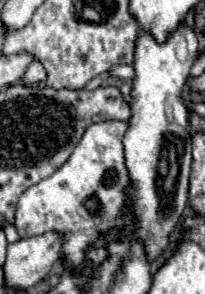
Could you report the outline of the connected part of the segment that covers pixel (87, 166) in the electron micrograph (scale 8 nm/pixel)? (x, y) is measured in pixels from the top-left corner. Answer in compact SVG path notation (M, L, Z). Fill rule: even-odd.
M108 120L90 124L74 148L72 156L50 176L30 186L18 200L16 228L20 236L36 236L48 230L64 234L66 242L62 248L66 266L80 266L84 250L92 244L100 232L114 226L130 226L128 220L120 218L120 210L126 204L124 186L128 186L128 170L124 166L122 138L128 122Z

